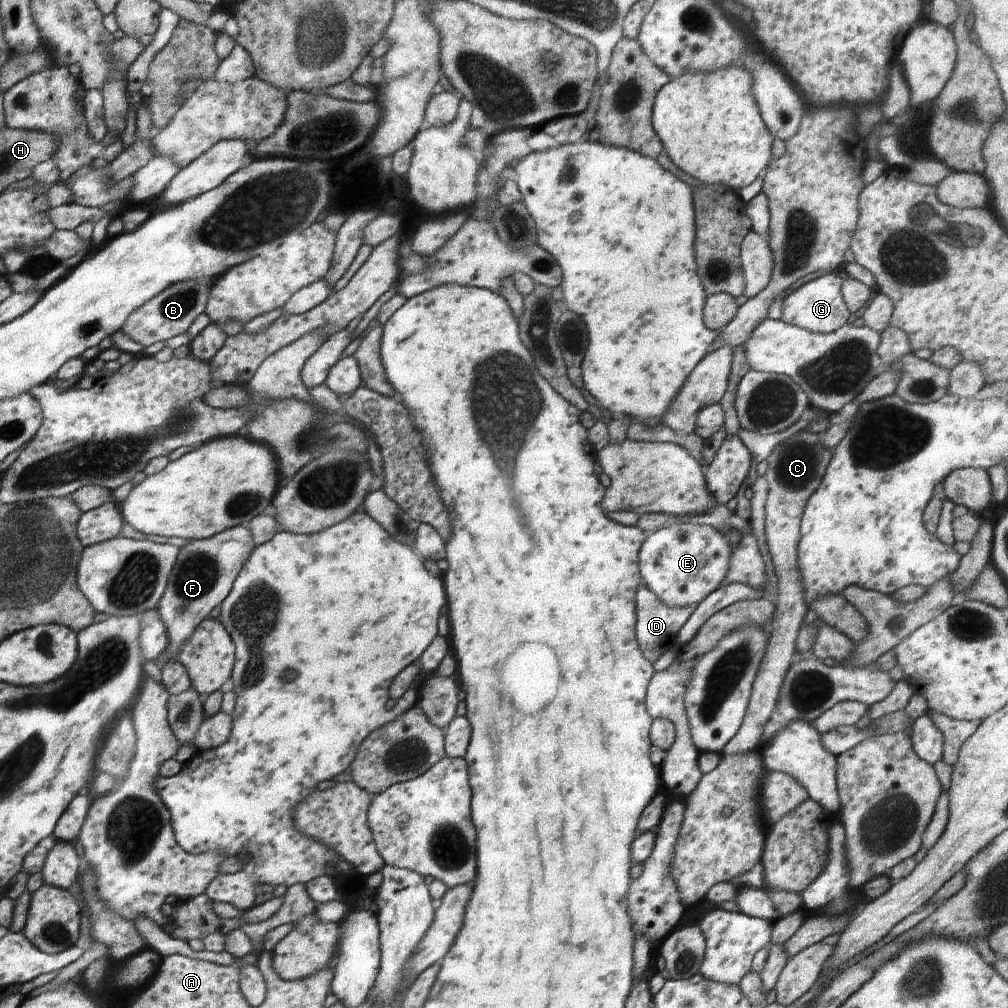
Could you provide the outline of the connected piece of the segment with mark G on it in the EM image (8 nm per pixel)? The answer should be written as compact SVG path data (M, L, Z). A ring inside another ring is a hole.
M824 273L818 274L798 290L794 290L783 298L781 321L786 324L799 326L808 332L830 334L836 332L841 326L844 326L850 318L851 312L844 302L840 287L842 278L836 274Z

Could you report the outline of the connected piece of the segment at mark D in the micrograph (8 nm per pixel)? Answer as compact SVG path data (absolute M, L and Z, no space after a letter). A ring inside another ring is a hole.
M640 582L636 590L635 603L636 642L643 657L654 663L676 640L678 631L694 612L694 606L664 606L664 602L660 602L644 582Z

